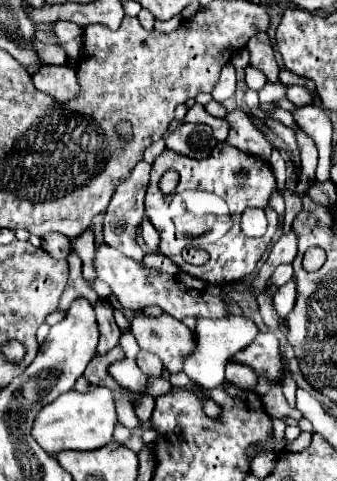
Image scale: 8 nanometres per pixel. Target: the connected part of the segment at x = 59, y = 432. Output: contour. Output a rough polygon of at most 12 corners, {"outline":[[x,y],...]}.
{"outline":[[107,387],[43,407],[31,437],[55,457],[93,451],[117,423]]}

